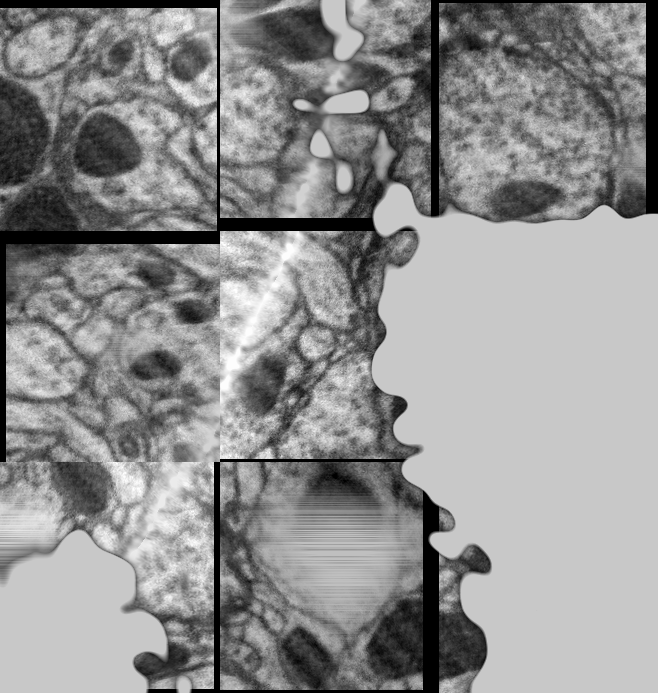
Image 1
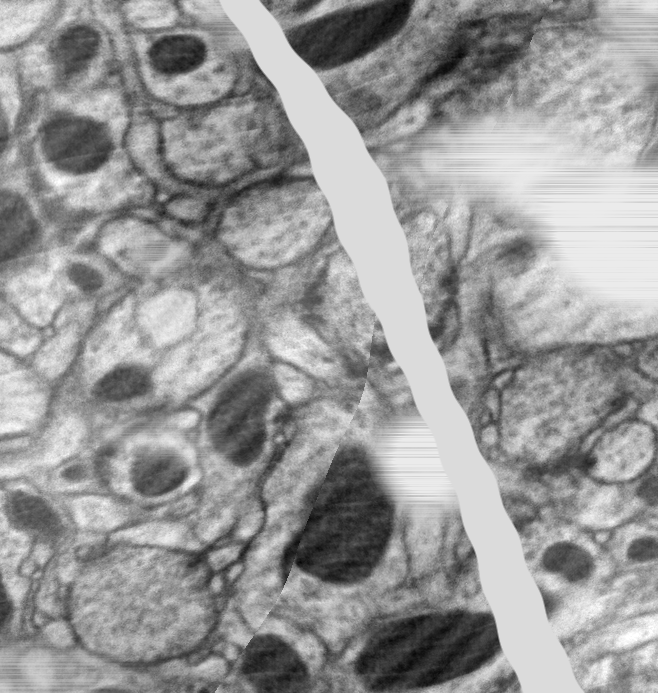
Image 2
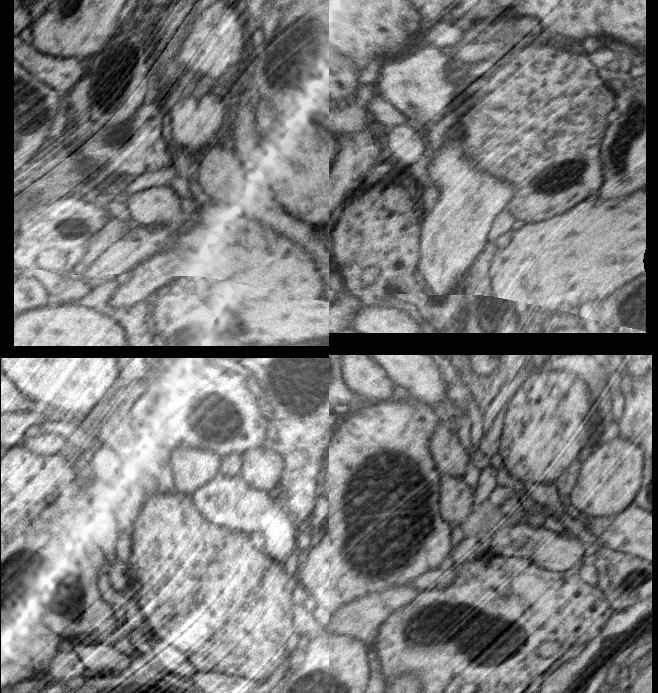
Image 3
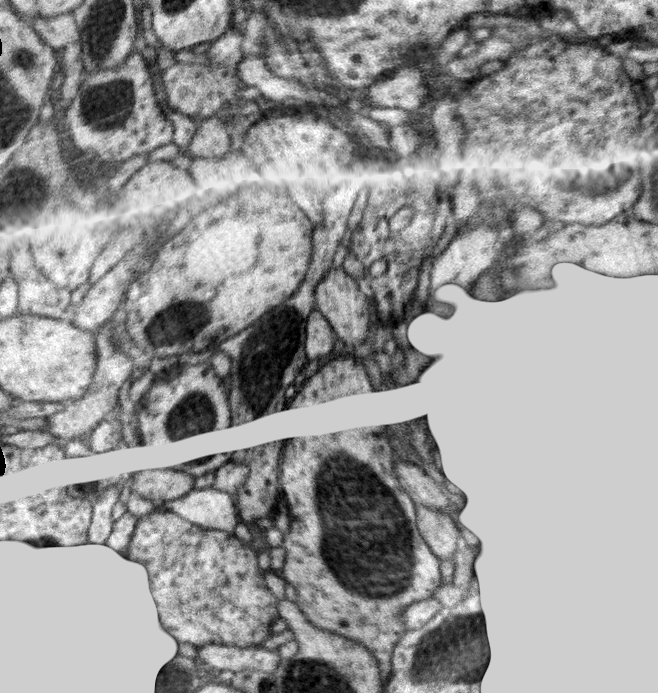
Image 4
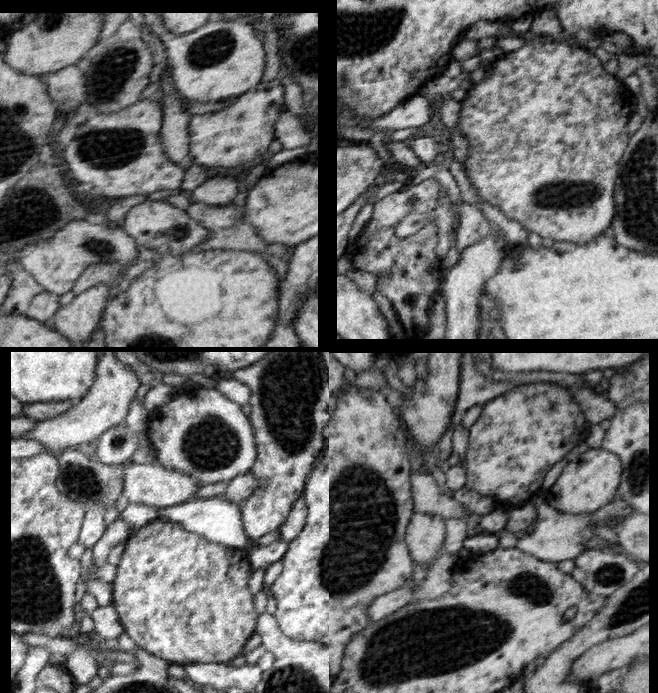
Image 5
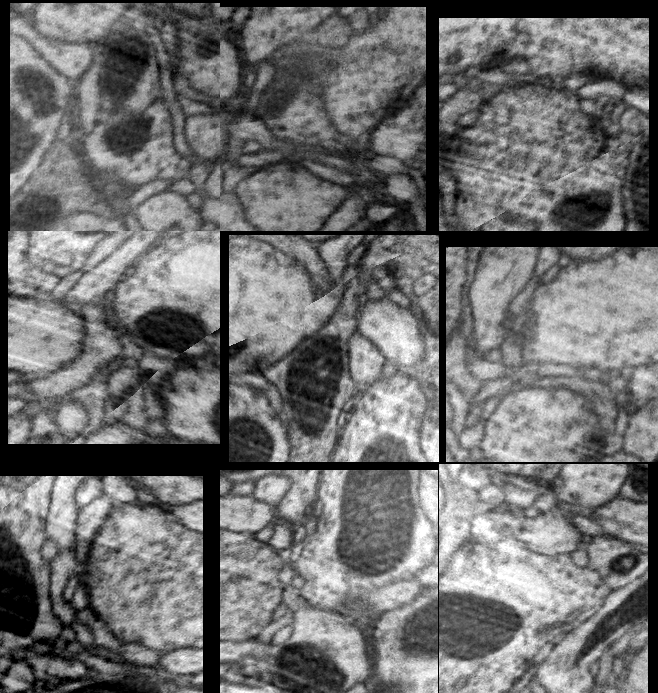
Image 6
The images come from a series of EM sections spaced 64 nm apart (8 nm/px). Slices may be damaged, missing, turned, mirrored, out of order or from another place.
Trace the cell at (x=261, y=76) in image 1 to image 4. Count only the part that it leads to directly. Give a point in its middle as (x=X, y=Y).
(x=194, y=89)

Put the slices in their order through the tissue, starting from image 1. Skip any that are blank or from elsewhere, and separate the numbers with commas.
1, 2, 5, 4, 6, 3

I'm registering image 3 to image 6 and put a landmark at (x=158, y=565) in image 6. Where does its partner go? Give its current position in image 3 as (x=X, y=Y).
(x=191, y=573)

